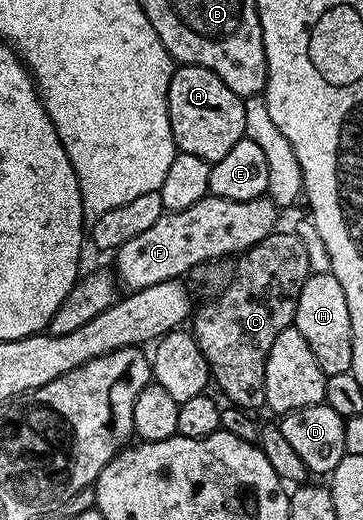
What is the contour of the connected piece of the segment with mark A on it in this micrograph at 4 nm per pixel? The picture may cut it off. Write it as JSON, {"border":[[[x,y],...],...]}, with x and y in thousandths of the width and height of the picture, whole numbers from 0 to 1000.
{"border":[[[496,123],[466,160],[460,219],[490,292],[592,312],[675,262],[672,188],[656,187],[595,140],[551,125]]]}

